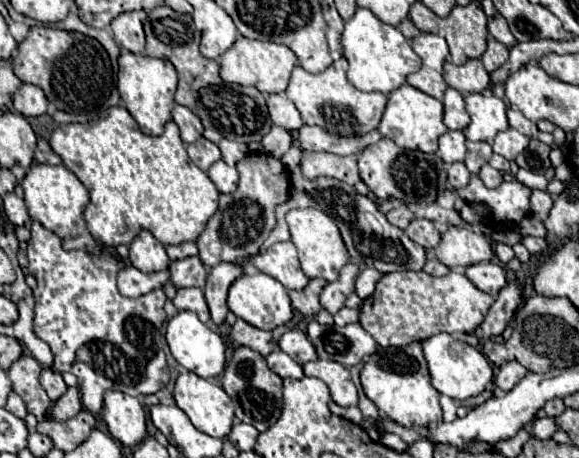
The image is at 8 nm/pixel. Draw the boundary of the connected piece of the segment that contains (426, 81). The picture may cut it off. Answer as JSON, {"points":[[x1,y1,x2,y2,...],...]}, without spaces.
{"points":[[419,34,411,38,411,48,421,58,421,68,407,76,407,84,441,100,447,90,447,82,443,80,443,62,449,56,445,38,437,34]]}

